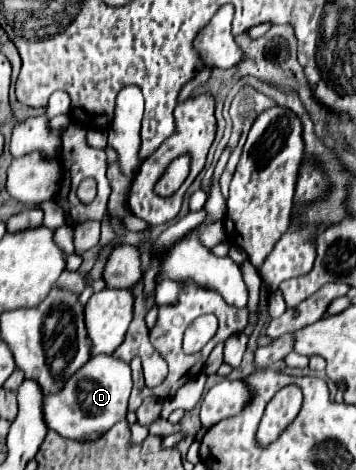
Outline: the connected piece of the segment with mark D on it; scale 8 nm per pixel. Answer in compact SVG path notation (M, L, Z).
M101 354L97 358L91 358L81 370L77 370L77 374L67 380L59 394L45 396L45 422L51 430L59 432L65 438L93 440L127 416L127 400L131 388L133 378L129 364L115 360L113 355Z

